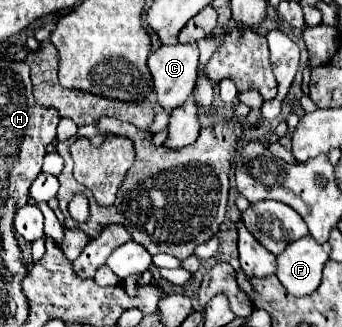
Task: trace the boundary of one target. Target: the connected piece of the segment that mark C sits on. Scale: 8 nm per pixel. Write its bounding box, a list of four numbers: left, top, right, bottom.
[147,44,199,110]

